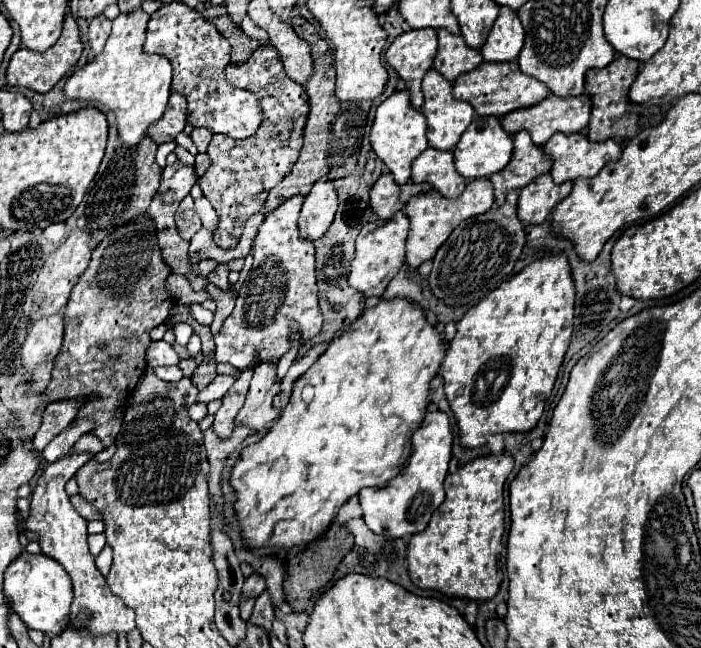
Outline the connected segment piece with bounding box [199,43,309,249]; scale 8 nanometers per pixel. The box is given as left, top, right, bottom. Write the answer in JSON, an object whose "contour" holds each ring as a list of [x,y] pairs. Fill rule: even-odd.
{"contour":[[[271,43],[257,47],[245,63],[229,63],[225,73],[233,85],[239,85],[259,95],[265,115],[261,127],[257,129],[257,135],[247,141],[213,135],[207,149],[211,167],[199,179],[203,195],[219,213],[219,229],[215,231],[213,239],[221,249],[231,249],[239,243],[245,221],[253,213],[259,213],[263,209],[269,191],[279,181],[283,181],[297,163],[303,147],[305,119],[309,115],[309,97],[303,85],[285,77],[287,73],[283,69],[281,57]]]}

